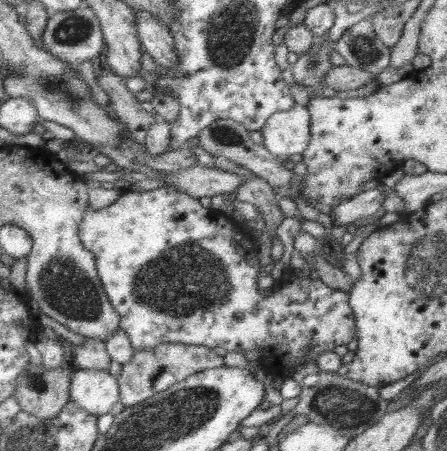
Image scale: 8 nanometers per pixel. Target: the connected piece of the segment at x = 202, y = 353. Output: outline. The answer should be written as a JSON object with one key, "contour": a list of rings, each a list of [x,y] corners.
{"contour":[[[165,343],[155,349],[145,349],[145,351],[136,349],[135,359],[123,366],[121,375],[118,377],[121,383],[121,402],[125,407],[141,405],[193,375],[224,366],[225,357],[217,355],[212,347],[207,346]]]}

